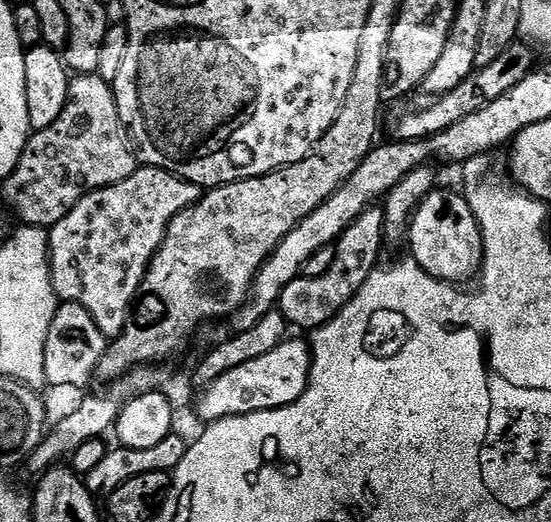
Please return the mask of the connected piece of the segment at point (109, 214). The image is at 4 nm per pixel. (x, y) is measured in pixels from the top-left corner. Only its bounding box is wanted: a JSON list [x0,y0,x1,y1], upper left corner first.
[48,166,202,340]

